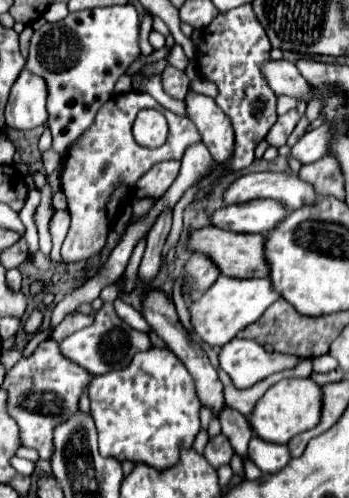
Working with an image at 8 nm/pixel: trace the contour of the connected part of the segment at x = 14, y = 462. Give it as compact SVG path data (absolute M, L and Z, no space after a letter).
M11 458L11 466L19 472L19 474L25 474L25 476L31 476L35 472L35 462L29 462L29 460L23 460L23 458Z

